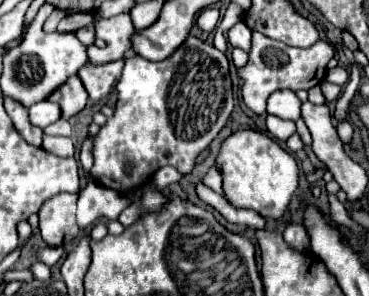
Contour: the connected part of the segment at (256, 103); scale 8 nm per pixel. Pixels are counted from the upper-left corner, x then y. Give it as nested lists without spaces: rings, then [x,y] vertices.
[[[252,39],[252,51],[250,51],[248,65],[242,71],[238,71],[238,75],[244,81],[242,97],[244,97],[246,107],[254,111],[256,115],[262,115],[266,113],[266,101],[274,91],[312,89],[326,77],[326,65],[334,55],[336,55],[334,45],[326,41],[318,41],[310,49],[294,49],[274,39]]]

